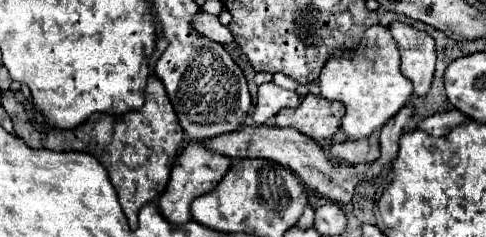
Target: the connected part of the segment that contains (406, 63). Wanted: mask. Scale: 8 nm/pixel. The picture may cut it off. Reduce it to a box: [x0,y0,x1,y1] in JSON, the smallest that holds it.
[390,22,436,96]

